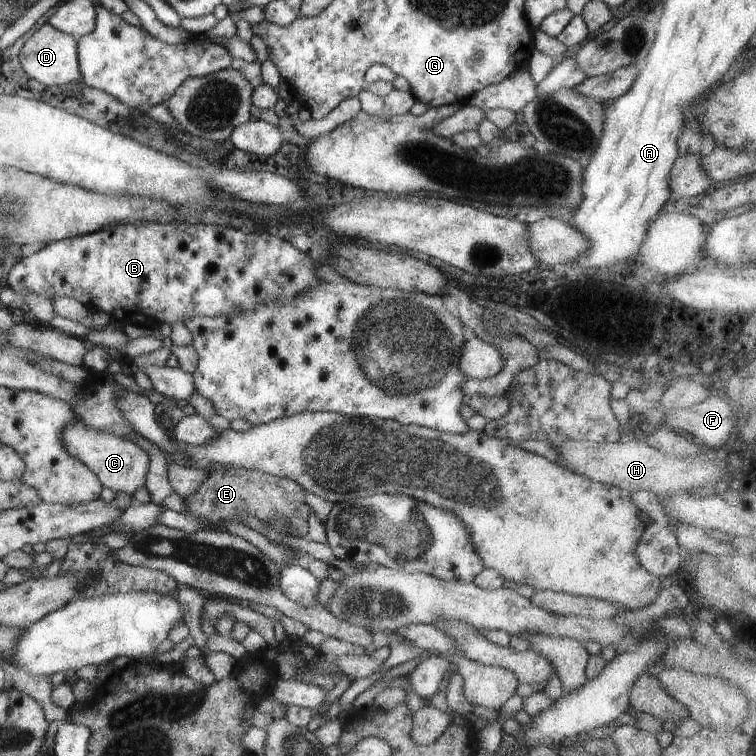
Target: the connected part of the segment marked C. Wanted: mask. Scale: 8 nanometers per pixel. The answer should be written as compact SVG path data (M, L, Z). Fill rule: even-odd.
M77 417L77 422L71 422L63 428L61 444L69 456L83 461L83 464L95 474L102 487L107 487L114 493L123 492L127 496L132 496L145 482L149 466L148 454L121 436L89 428Z

